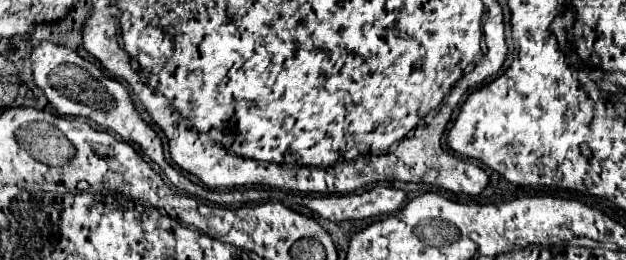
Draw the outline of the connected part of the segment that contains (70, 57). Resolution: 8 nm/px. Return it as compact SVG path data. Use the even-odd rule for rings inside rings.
M40 43L34 53L32 53L32 61L34 61L34 81L36 85L44 91L46 99L50 101L50 105L60 113L60 115L66 115L66 117L84 117L84 119L90 119L94 121L96 125L104 127L104 129L110 129L114 131L118 137L122 137L124 141L130 141L130 143L136 143L144 155L152 157L152 161L156 165L160 165L160 169L168 175L168 179L172 183L176 183L176 187L192 197L198 197L198 199L206 199L210 203L220 203L220 205L234 205L234 203L252 203L254 197L256 199L268 199L270 195L266 191L260 191L260 193L250 193L246 189L236 189L236 191L210 191L210 189L204 189L202 185L198 183L192 183L190 179L186 179L184 175L176 173L164 159L164 153L162 153L162 141L158 139L156 131L152 131L152 127L138 115L136 107L134 107L134 101L132 101L132 95L130 91L110 79L102 69L98 69L94 63L78 57L72 49L68 47L58 47L54 43Z

